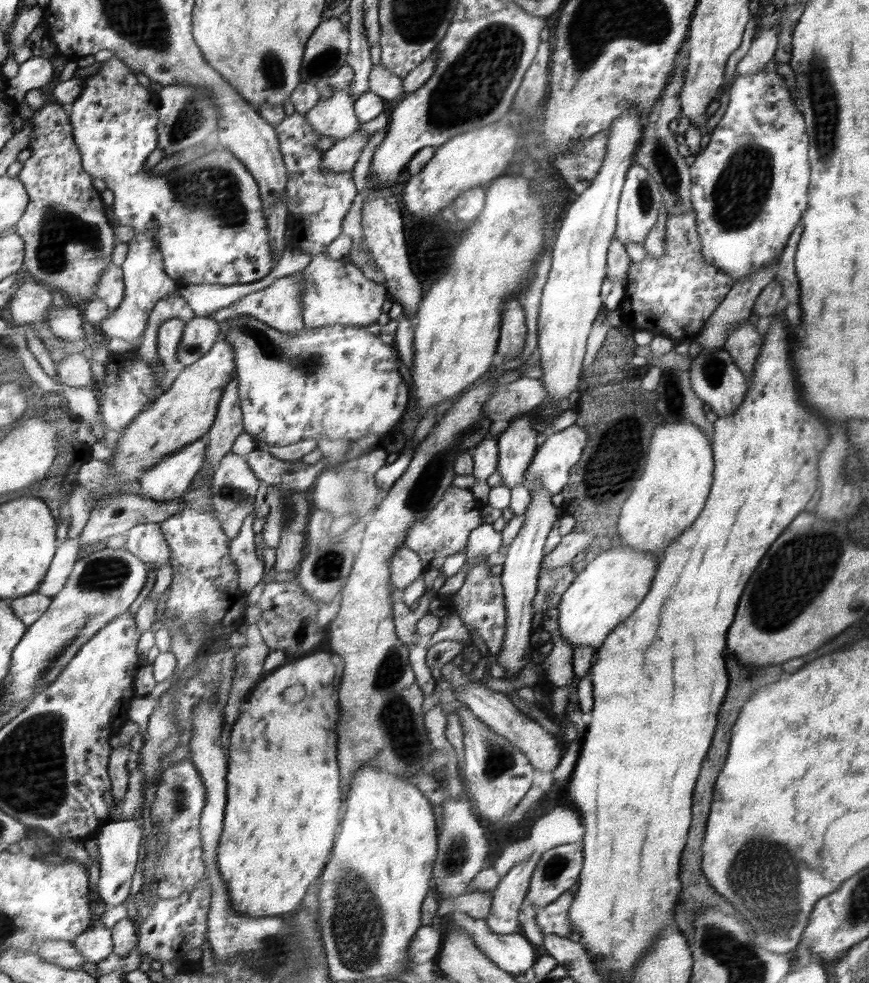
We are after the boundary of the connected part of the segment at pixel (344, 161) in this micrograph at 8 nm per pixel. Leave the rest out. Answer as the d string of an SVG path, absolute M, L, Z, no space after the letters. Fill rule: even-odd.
M359 127L352 135L336 141L327 151L324 151L320 166L333 173L352 171L369 138L362 134Z

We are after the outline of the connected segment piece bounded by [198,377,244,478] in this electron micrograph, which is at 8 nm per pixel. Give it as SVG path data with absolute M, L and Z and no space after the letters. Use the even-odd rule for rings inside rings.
M235 377L225 390L217 422L210 432L211 440L206 464L198 477L213 478L219 470L222 460L232 452L236 438L244 433L237 384L238 381Z

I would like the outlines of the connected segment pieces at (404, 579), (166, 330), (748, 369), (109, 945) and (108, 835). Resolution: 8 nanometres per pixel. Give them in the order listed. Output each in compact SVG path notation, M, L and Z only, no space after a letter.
M403 543L403 546L395 552L392 561L390 561L390 577L394 586L404 591L408 588L420 574L423 574L424 564L421 556L410 550Z
M172 318L160 327L159 355L168 370L178 370L180 359L178 349L187 327L187 322L181 318Z
M741 322L733 326L733 330L725 342L724 350L736 360L736 365L745 371L746 378L753 378L757 358L761 354L762 337L756 332L756 326L749 322Z
M102 923L94 924L94 928L86 930L76 938L74 944L82 950L87 962L101 963L115 952L113 930L106 928Z
M144 819L119 820L118 822L108 822L106 826L100 828L96 838L100 841L101 852L101 875L99 881L100 900L108 908L124 905L130 898L134 876L138 874L138 862L142 856L142 844L144 844Z

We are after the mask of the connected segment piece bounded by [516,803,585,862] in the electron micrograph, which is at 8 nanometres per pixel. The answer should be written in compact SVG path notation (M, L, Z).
M569 803L558 804L535 822L527 839L517 844L518 852L522 855L519 860L526 862L530 856L544 854L562 844L583 846L584 833L581 813Z

